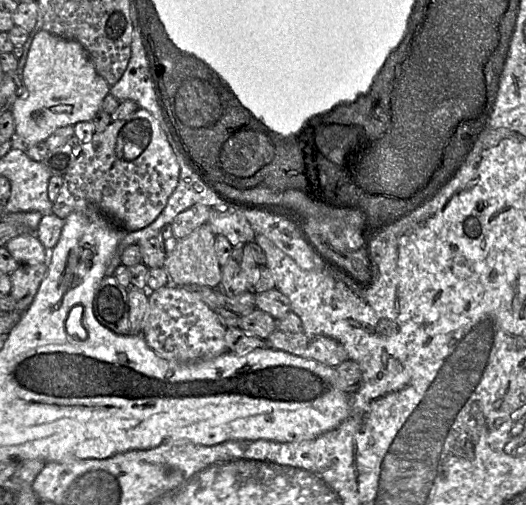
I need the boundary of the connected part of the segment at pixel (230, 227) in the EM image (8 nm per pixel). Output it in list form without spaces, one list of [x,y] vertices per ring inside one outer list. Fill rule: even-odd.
[[[230,206],[227,212],[212,211],[208,224],[215,235],[223,235],[235,247],[254,242],[256,233],[239,208]]]

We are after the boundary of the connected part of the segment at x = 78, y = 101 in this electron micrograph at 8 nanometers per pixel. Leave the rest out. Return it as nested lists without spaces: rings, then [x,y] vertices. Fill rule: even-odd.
[[[40,30],[32,40],[22,81],[24,92],[11,108],[15,140],[22,147],[45,141],[60,127],[92,121],[111,87],[98,75],[79,42],[45,30]]]

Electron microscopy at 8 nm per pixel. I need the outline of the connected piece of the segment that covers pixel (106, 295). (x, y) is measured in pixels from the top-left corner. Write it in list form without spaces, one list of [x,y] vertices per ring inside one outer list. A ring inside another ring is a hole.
[[[105,276],[96,289],[93,312],[97,320],[116,334],[130,334],[128,289],[114,276]]]

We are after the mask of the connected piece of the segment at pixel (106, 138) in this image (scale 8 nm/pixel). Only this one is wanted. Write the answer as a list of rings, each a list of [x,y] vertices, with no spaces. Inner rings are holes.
[[[139,108],[124,119],[111,122],[100,133],[81,143],[81,152],[63,176],[63,185],[53,202],[52,213],[65,220],[72,212],[101,214],[124,232],[132,232],[151,224],[162,212],[179,180],[179,165],[157,120]]]

